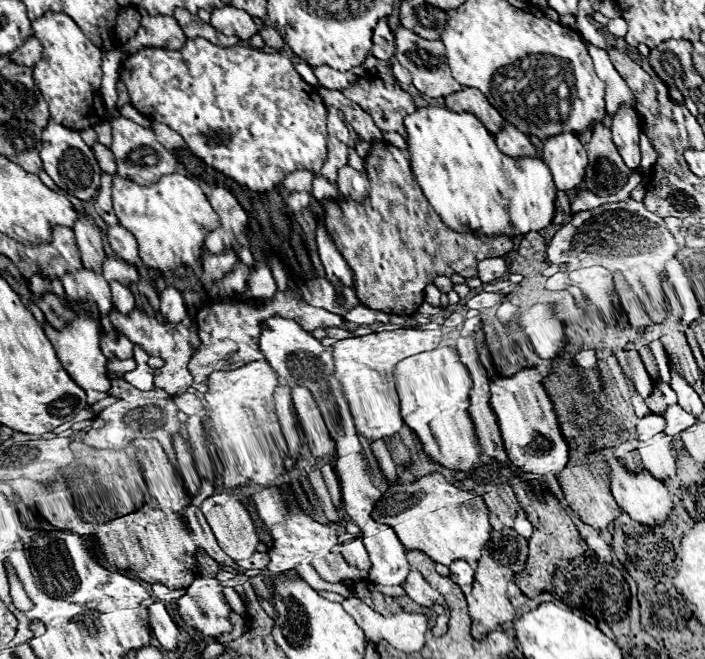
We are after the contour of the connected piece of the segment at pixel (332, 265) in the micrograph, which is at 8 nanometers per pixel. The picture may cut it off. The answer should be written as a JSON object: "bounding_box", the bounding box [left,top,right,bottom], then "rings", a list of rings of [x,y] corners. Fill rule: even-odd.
{"bounding_box":[316,225,354,287],"rings":[[[318,225],[318,231],[316,231],[316,243],[318,251],[320,251],[320,259],[322,259],[322,265],[326,269],[326,277],[328,281],[332,281],[332,285],[346,285],[346,287],[352,287],[354,283],[354,275],[352,275],[352,269],[350,265],[344,261],[344,257],[340,255],[340,251],[336,249],[334,241],[328,237],[326,229],[322,225]]]}

